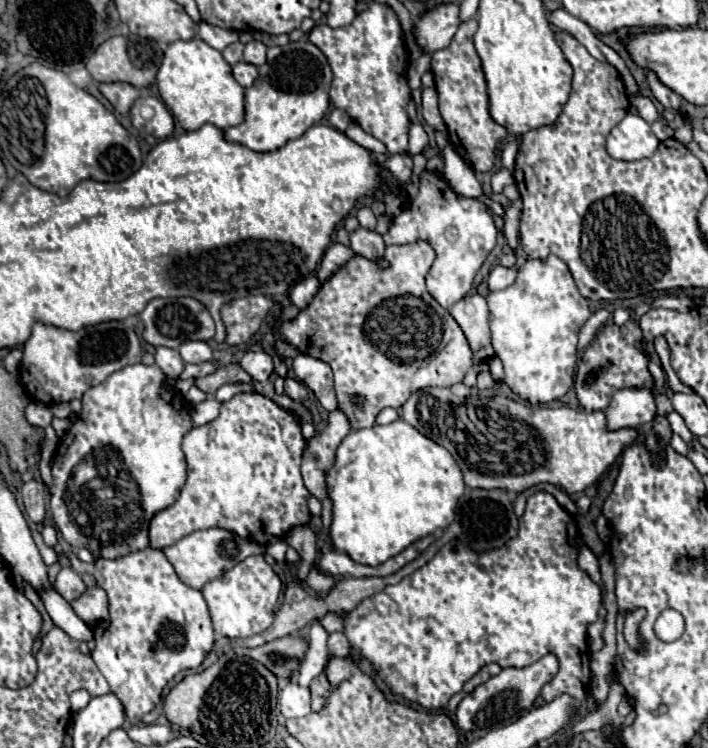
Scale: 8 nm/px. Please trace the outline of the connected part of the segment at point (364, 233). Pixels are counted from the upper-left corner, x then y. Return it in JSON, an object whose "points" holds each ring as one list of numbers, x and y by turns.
{"points":[[358,226,354,232,350,232,350,246,356,254,362,254,372,260,380,260,384,252,384,240,376,230,368,230]]}

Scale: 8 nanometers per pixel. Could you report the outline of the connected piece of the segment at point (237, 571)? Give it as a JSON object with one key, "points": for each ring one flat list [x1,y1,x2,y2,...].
{"points":[[250,556,220,578,210,580,202,588,202,594,210,608,214,632,226,638,248,638,268,630,274,620,274,606,278,602,280,590,282,582,272,566,266,564,264,556]]}

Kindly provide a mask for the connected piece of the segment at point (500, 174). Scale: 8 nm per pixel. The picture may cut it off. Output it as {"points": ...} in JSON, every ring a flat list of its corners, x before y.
{"points":[[502,168,502,170,494,172,494,174,492,174,492,190,494,190,494,194,502,194,502,188,504,188,506,184,514,182,512,178,514,178,514,176,512,176,512,172,510,172,510,170,506,170,506,168]]}

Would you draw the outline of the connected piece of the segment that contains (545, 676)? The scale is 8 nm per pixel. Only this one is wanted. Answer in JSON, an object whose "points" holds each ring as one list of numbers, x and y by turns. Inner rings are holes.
{"points":[[546,654,538,662,526,666,526,668,504,668,498,676,492,676,488,682,480,684,474,692,470,692,456,710,456,724,460,730,478,730,478,728,498,728,514,722,522,716,524,710,528,710,534,700,538,698,542,686,552,680,558,672,558,658,554,654],[482,714,482,716,480,716]]}

